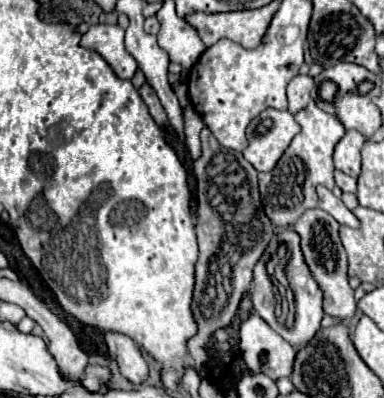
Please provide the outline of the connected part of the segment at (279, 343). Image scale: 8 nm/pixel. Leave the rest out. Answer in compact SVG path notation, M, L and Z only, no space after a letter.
M256 312L240 324L240 350L252 372L264 372L272 380L290 376L296 348L274 332Z

